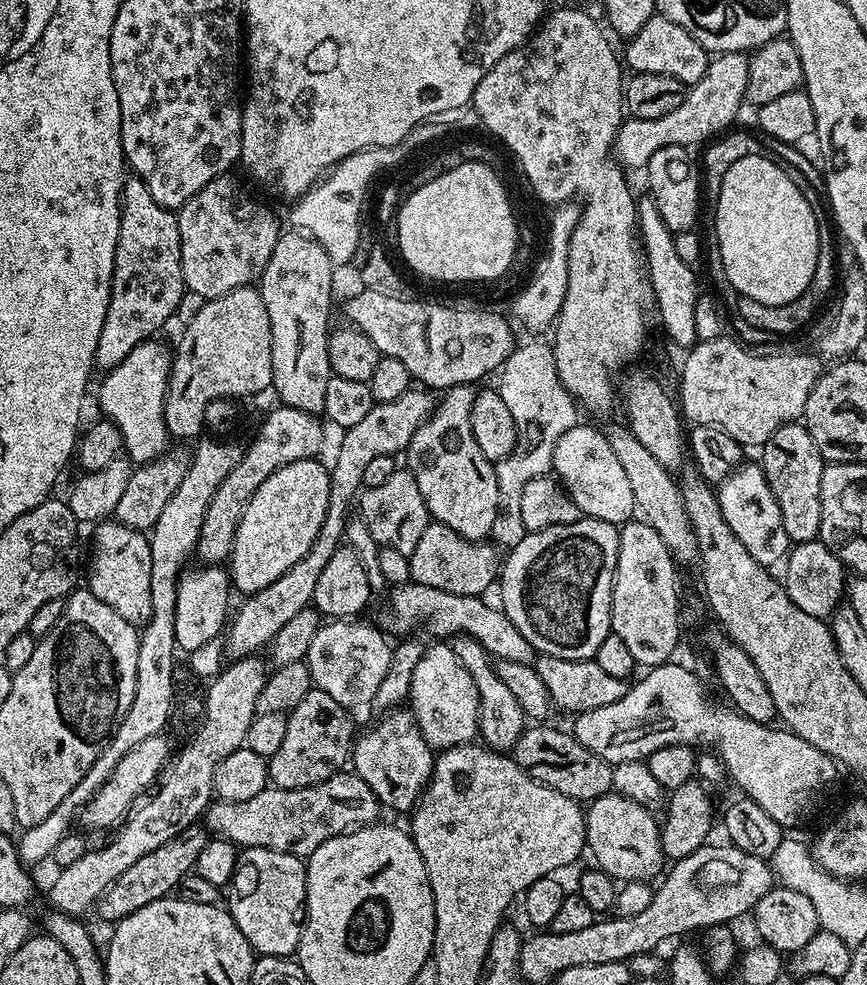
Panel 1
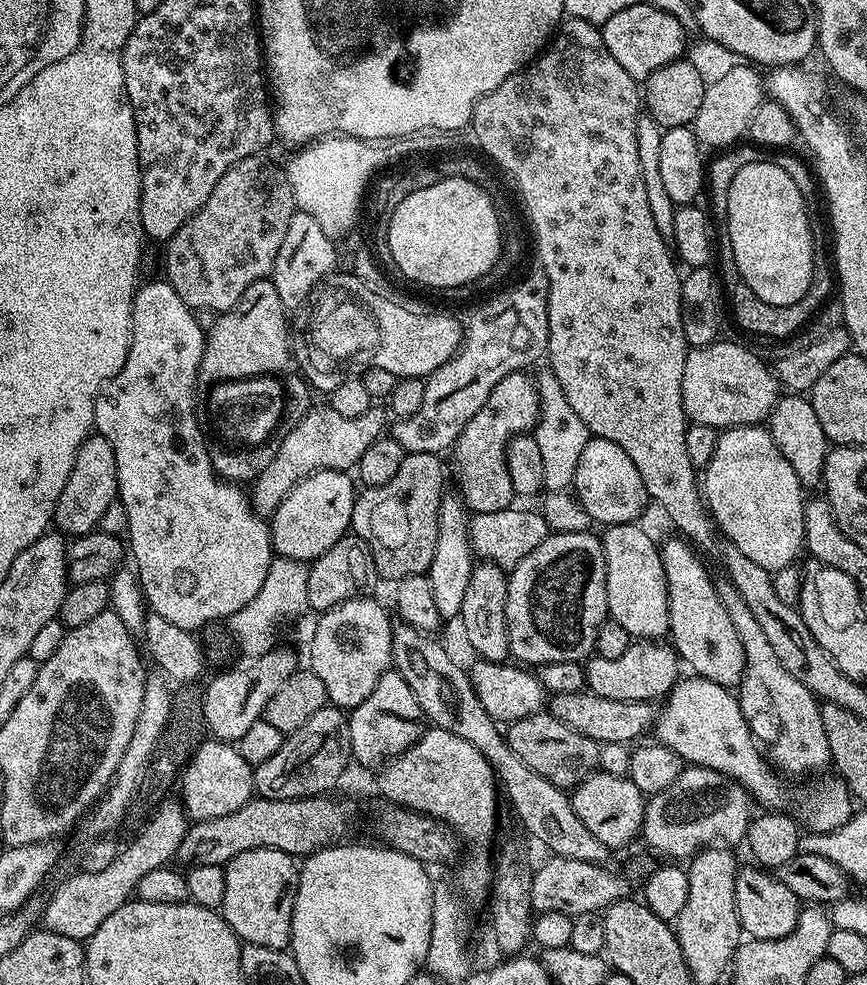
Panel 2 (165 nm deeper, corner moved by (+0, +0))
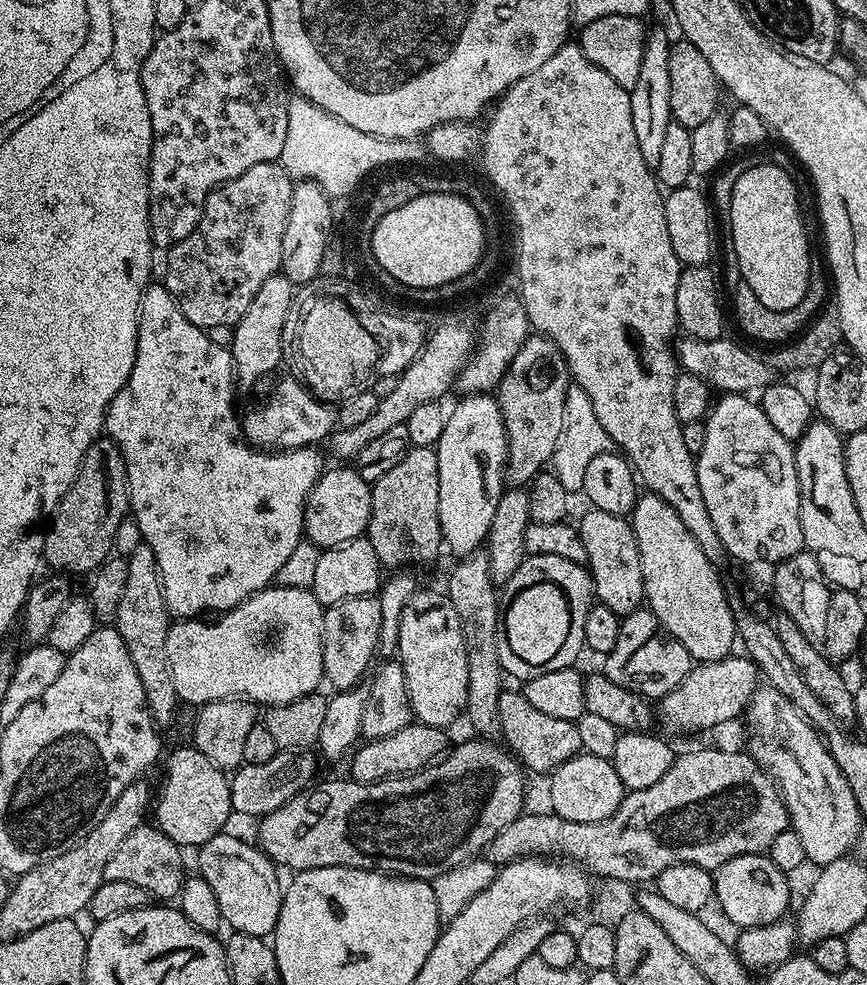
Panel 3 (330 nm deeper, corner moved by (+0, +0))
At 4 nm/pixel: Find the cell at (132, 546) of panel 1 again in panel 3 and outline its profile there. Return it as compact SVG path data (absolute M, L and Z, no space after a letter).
M269 586L237 608L228 609L217 619L220 620L217 624L207 624L204 618L184 618L173 623L166 634L166 658L174 678L177 701L184 703L185 700L188 703L185 705L199 706L215 700L243 698L257 706L271 706L309 696L324 680L322 626L325 611L325 605L314 598L311 588Z

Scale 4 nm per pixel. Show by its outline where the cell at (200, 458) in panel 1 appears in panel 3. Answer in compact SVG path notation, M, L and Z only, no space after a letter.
M291 374L284 377L272 388L261 408L243 413L242 435L249 444L261 450L289 452L292 448L320 446L331 437L337 427L336 408L331 403L321 402L301 381Z

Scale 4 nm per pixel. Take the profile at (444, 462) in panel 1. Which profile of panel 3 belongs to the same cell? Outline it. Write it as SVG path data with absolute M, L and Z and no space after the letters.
M539 334L529 335L527 342L514 354L510 362L508 372L498 385L498 399L504 425L508 431L508 463L506 465L506 480L512 486L531 485L532 479L542 471L551 461L556 447L560 441L560 436L564 433L564 411L566 410L566 394L570 377L568 367L564 361L562 350L554 346L552 340Z

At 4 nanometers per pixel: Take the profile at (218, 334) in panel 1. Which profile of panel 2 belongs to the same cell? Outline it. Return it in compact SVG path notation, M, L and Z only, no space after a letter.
M271 279L254 282L230 310L219 313L204 337L201 381L244 380L280 374L290 364L290 320Z

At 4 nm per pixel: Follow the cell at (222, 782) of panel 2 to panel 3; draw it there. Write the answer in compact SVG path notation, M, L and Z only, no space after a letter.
M176 746L171 749L168 756L168 765L164 768L164 789L160 792L160 801L155 801L155 823L174 843L185 849L195 849L201 844L210 842L210 838L221 835L228 824L228 819L233 819L232 803L230 802L230 780L225 769L214 766L206 754L202 754L194 746Z

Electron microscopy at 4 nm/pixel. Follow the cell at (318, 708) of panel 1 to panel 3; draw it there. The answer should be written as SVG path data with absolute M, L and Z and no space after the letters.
M280 750L274 758L270 758L270 762L241 764L230 776L230 802L233 813L237 817L259 818L278 810L278 806L304 791L317 779L317 757L312 757L312 754L308 750Z

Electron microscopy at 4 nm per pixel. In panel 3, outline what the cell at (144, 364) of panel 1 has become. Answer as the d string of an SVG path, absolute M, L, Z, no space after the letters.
M156 282L149 286L140 303L134 370L130 370L130 378L110 402L108 415L104 417L104 428L107 439L116 443L124 459L130 516L138 522L141 541L148 544L150 550L154 550L154 558L158 558L164 601L169 613L176 618L200 618L208 614L204 612L223 614L230 608L237 608L244 600L249 600L254 593L269 587L275 581L278 570L282 570L286 558L290 558L294 546L298 546L304 536L304 507L313 486L326 471L326 463L324 464L323 458L320 457L319 447L292 448L289 452L273 454L249 444L242 435L242 424L238 419L238 412L236 416L235 406L232 405L232 388L234 389L234 373L231 351L212 342L205 329L194 326L194 322L190 322L190 318L182 314L178 302L174 302L163 283Z

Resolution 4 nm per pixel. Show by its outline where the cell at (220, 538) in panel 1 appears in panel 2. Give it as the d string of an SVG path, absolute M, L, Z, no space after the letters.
M331 406L315 408L305 412L302 419L291 425L293 428L280 440L280 449L277 447L273 451L270 466L266 466L266 470L262 470L262 474L258 474L251 485L252 509L260 516L271 517L288 491L310 474L322 470L348 472L355 469L364 451L370 447L370 442L379 440L384 430L386 412L380 406L373 406L366 410L366 414L358 414L358 418L342 418L342 414Z

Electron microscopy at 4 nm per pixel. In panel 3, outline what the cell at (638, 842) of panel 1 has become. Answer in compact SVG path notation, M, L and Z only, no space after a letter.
M587 754L570 758L562 766L558 766L555 772L551 773L549 780L552 780L548 784L548 800L552 803L551 811L570 822L586 822L587 824L590 822L602 822L606 818L613 816L626 795L624 783L618 778L611 759Z

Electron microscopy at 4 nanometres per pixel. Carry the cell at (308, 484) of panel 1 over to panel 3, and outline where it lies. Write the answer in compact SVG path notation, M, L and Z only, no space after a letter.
M329 467L313 486L304 507L304 536L322 550L361 539L367 533L372 505L372 484L356 473L355 467Z

